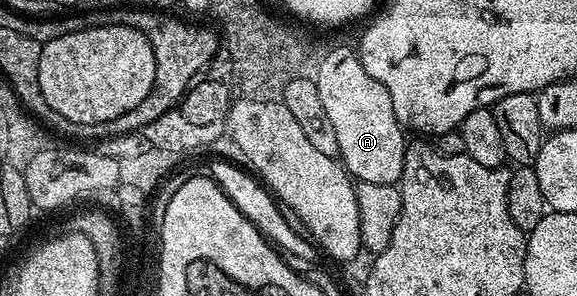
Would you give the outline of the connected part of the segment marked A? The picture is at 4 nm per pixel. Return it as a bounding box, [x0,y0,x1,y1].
[315,45,407,185]

